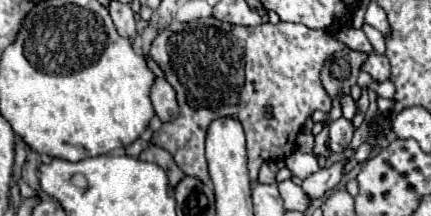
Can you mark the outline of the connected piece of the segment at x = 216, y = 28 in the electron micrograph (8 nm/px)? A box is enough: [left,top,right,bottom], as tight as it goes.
[150,16,346,184]

